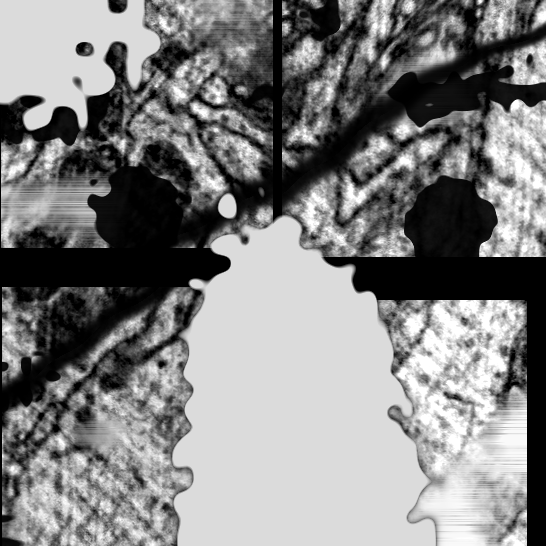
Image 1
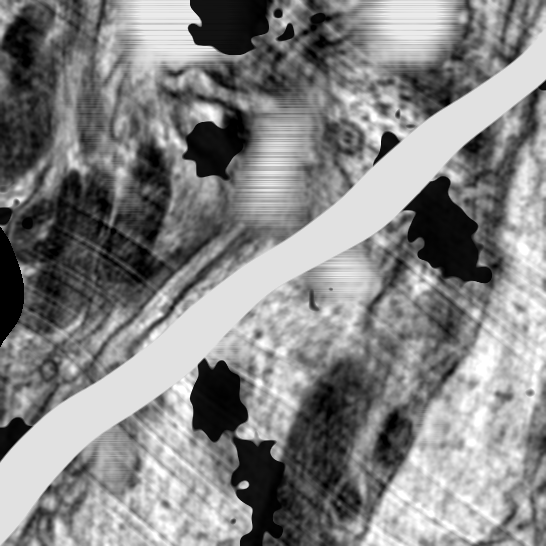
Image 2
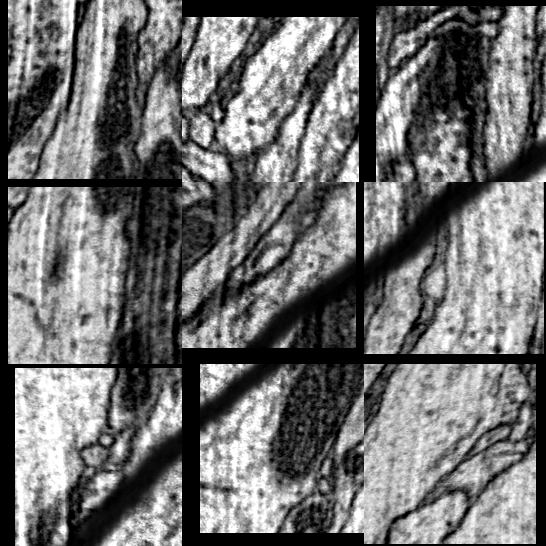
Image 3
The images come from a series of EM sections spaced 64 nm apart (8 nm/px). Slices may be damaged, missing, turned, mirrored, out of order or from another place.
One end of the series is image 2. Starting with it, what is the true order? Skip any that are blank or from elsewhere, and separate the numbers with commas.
2, 1, 3

